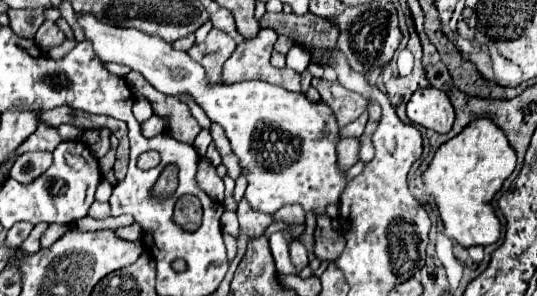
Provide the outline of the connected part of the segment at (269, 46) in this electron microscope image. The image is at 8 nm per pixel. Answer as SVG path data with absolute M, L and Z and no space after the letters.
M261 30L253 40L243 40L225 62L221 82L235 84L245 80L263 80L279 84L291 92L301 92L301 76L297 72L291 68L277 70L269 62L275 40L277 34L273 30Z

